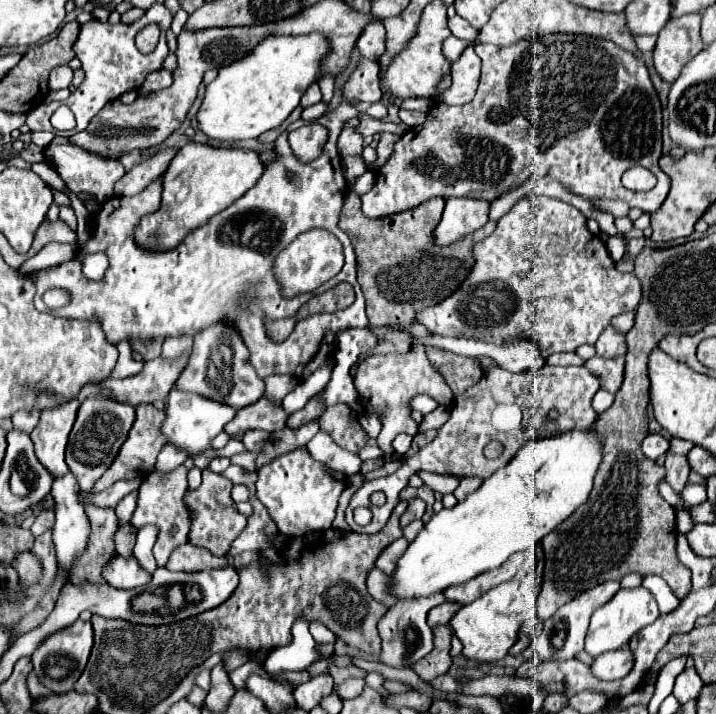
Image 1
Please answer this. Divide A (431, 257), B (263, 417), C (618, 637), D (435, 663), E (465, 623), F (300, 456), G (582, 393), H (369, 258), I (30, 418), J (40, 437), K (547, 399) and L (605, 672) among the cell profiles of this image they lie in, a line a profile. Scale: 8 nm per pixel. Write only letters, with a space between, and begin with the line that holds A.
A H
B
C
D
E
F
G K
I
J
L

